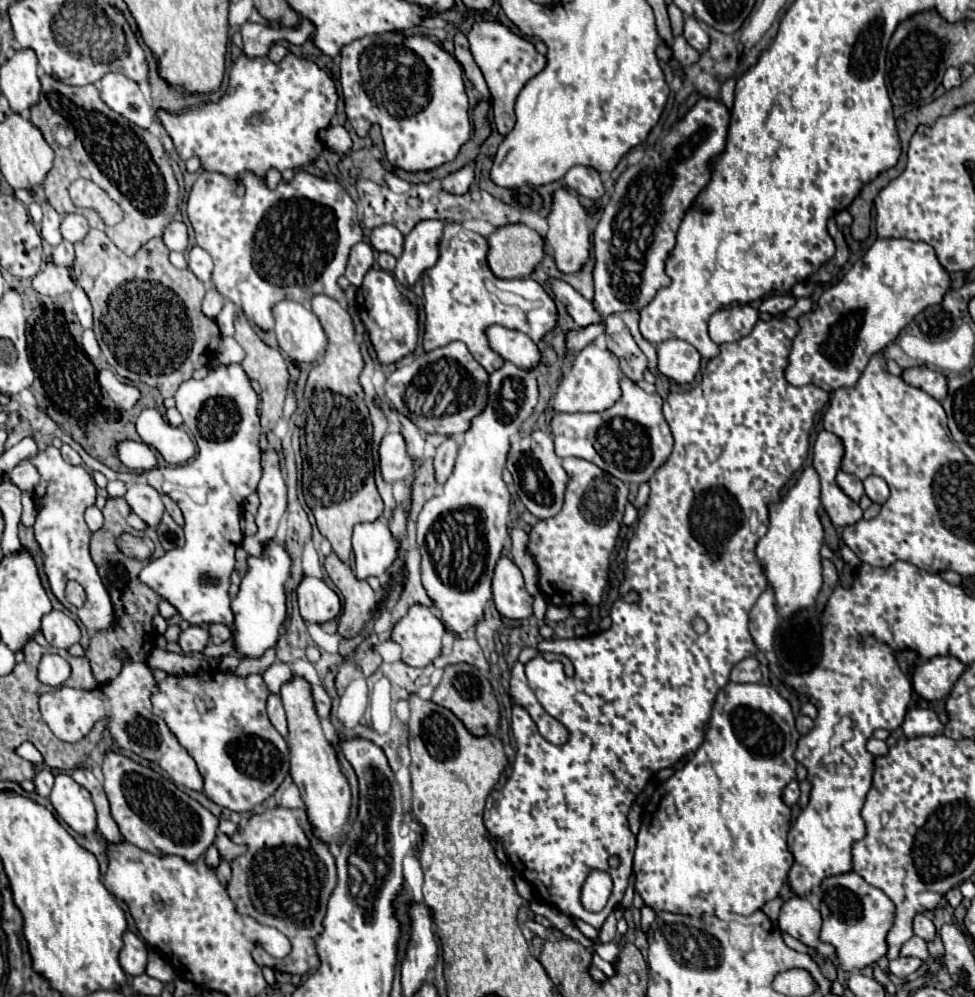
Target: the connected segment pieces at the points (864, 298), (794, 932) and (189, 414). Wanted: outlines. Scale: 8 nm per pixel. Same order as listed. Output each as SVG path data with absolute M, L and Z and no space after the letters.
M878 238L870 246L870 250L844 274L844 278L820 296L816 310L802 314L798 318L800 334L794 338L792 344L786 380L794 386L814 384L828 392L840 386L854 386L856 378L860 378L864 366L868 364L868 358L884 350L890 342L894 342L916 314L920 314L928 306L940 304L948 290L950 290L950 274L938 262L936 252L930 244L912 242L904 238L902 240Z
M792 898L782 904L780 916L778 916L778 926L782 932L790 934L792 938L802 940L804 944L816 948L820 954L836 958L836 950L832 944L820 942L820 928L822 928L822 918L818 910L804 898Z
M216 366L208 372L202 380L188 380L184 382L178 392L174 394L176 408L184 418L184 424L190 430L190 436L194 444L198 446L198 458L194 462L188 462L184 466L166 466L156 468L148 472L148 484L156 488L160 494L170 496L178 508L184 514L184 536L186 544L180 550L170 550L162 558L152 560L148 566L142 568L140 580L150 586L158 596L162 596L166 602L170 602L182 620L190 624L232 624L232 608L230 608L230 574L234 570L234 552L242 542L240 532L240 512L244 500L256 492L258 480L260 480L260 420L256 414L256 394L248 382L246 372L242 366Z

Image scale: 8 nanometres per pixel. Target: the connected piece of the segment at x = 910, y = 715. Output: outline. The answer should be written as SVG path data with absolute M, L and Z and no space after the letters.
M916 706L906 712L904 722L902 722L902 730L904 730L906 738L918 738L924 734L938 736L944 732L944 724L938 720L934 710L920 710Z

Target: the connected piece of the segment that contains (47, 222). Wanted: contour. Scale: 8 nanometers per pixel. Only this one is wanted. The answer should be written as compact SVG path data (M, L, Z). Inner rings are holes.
M42 202L42 210L44 210L44 220L42 220L42 238L56 246L62 242L62 234L60 234L60 224L62 224L62 216L48 204Z

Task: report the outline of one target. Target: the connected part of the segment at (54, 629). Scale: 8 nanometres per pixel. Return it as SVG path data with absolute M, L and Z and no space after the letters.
M52 610L42 618L42 634L46 636L48 644L56 648L70 648L72 644L80 642L78 624L60 610Z

